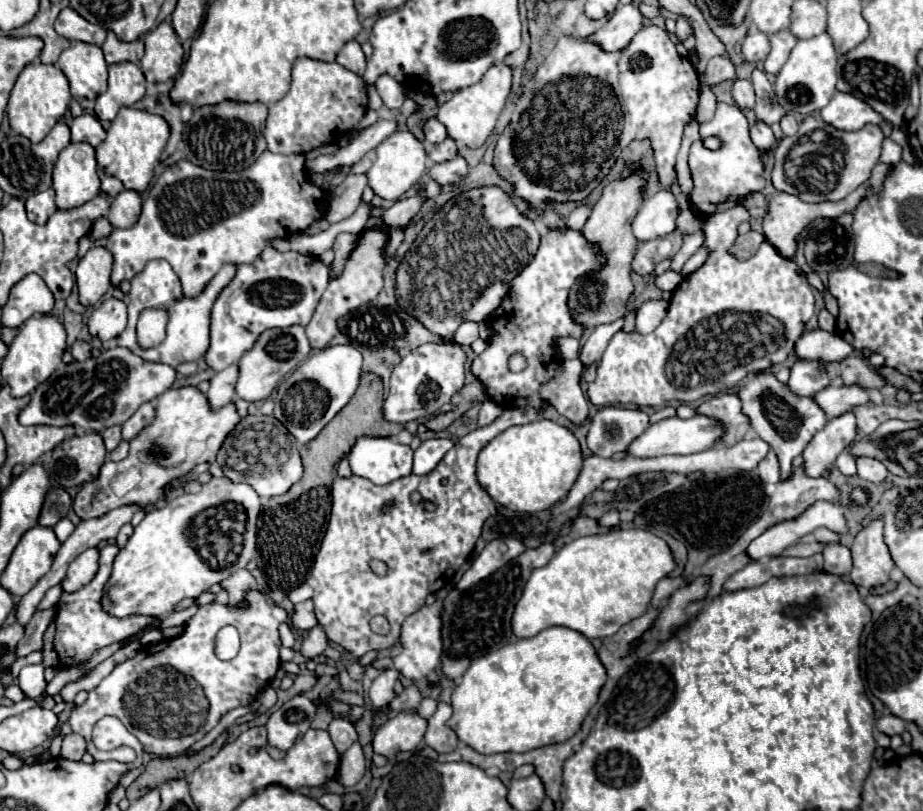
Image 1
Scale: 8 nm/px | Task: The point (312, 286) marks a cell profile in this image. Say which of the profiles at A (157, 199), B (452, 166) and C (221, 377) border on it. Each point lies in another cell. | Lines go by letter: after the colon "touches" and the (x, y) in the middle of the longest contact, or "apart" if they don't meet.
A: touches (254, 260)
B: apart
C: touches (227, 367)

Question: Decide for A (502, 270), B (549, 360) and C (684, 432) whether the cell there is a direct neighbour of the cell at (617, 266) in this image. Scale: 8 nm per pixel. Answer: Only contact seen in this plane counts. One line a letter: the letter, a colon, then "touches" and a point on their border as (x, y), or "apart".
A: apart
B: touches (585, 276)
C: apart

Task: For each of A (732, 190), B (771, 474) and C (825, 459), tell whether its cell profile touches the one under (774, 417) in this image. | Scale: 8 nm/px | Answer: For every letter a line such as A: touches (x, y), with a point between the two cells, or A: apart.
A: apart
B: touches (778, 462)
C: touches (812, 437)

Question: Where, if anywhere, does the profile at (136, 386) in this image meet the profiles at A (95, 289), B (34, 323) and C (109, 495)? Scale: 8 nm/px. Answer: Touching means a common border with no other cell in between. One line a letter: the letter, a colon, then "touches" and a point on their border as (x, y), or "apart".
A: apart
B: touches (45, 379)
C: touches (162, 393)

